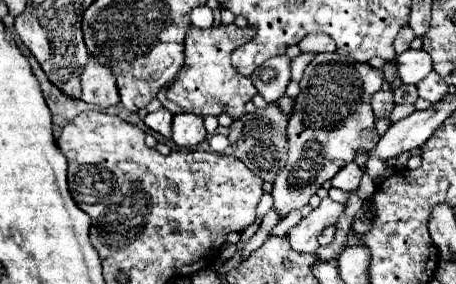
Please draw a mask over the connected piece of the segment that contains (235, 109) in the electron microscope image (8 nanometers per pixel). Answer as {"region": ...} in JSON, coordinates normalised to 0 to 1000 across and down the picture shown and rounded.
{"region":[[[515,85],[480,92],[480,99],[414,99],[414,120],[406,127],[406,225],[393,246],[388,275],[344,331],[357,380],[366,380],[375,401],[397,394],[423,394],[436,408],[480,408],[489,394],[507,401],[511,415],[524,415],[537,394],[537,359],[546,359],[564,317],[550,289],[550,275],[537,275],[520,261],[507,232],[507,183],[546,148],[546,134],[559,120],[550,92],[520,99]]]}

